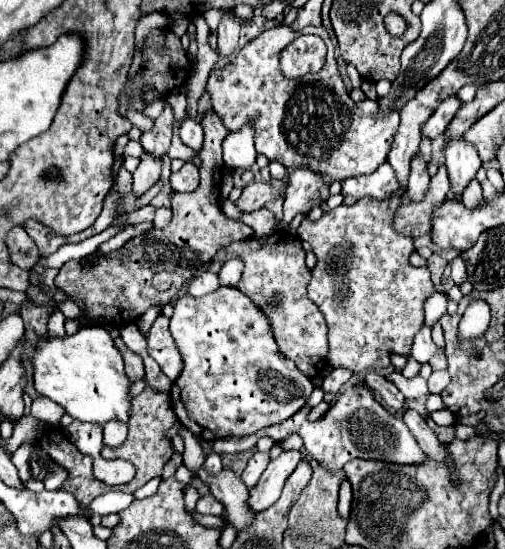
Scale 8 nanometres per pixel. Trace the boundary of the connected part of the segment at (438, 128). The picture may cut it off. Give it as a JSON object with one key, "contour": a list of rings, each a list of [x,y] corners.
{"contour":[[[450,96],[444,102],[440,102],[440,106],[434,110],[434,114],[424,124],[424,132],[422,134],[428,136],[428,138],[436,138],[436,136],[444,134],[444,130],[452,122],[452,116],[458,112],[460,106],[462,106],[462,102],[456,96]]]}

